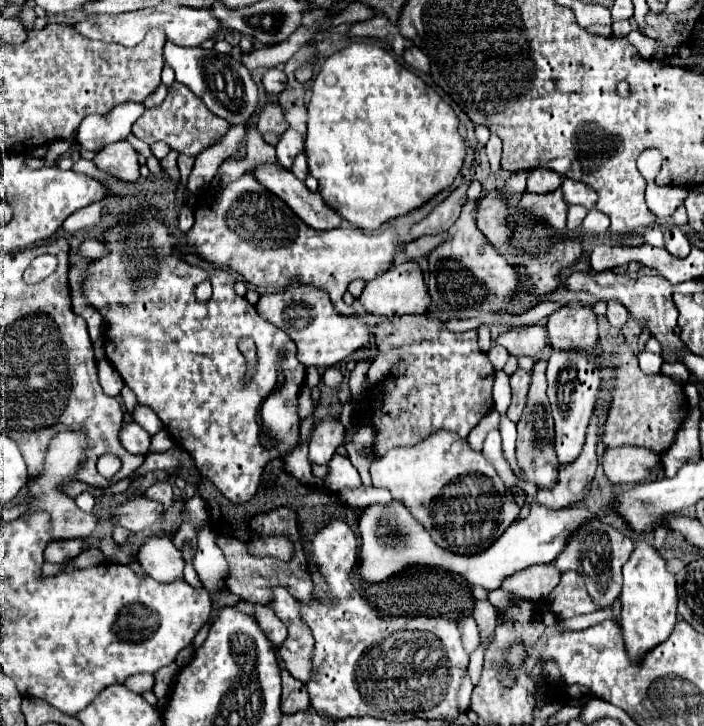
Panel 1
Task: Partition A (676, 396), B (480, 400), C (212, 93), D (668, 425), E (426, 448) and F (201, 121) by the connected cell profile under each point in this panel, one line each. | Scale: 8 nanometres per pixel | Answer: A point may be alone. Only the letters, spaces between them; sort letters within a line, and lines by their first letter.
A D
B
C
E
F

